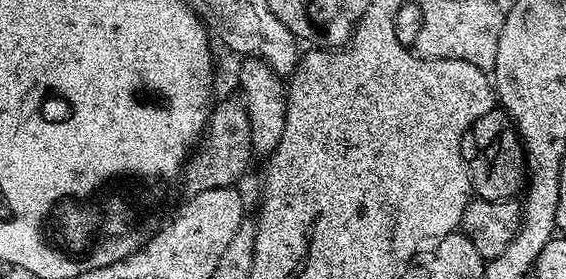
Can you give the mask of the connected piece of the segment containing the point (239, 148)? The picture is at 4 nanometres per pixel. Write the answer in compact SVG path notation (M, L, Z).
M238 95L214 105L207 119L207 127L197 147L188 155L181 173L181 185L187 196L196 196L205 190L217 190L238 185L253 161L249 114Z

